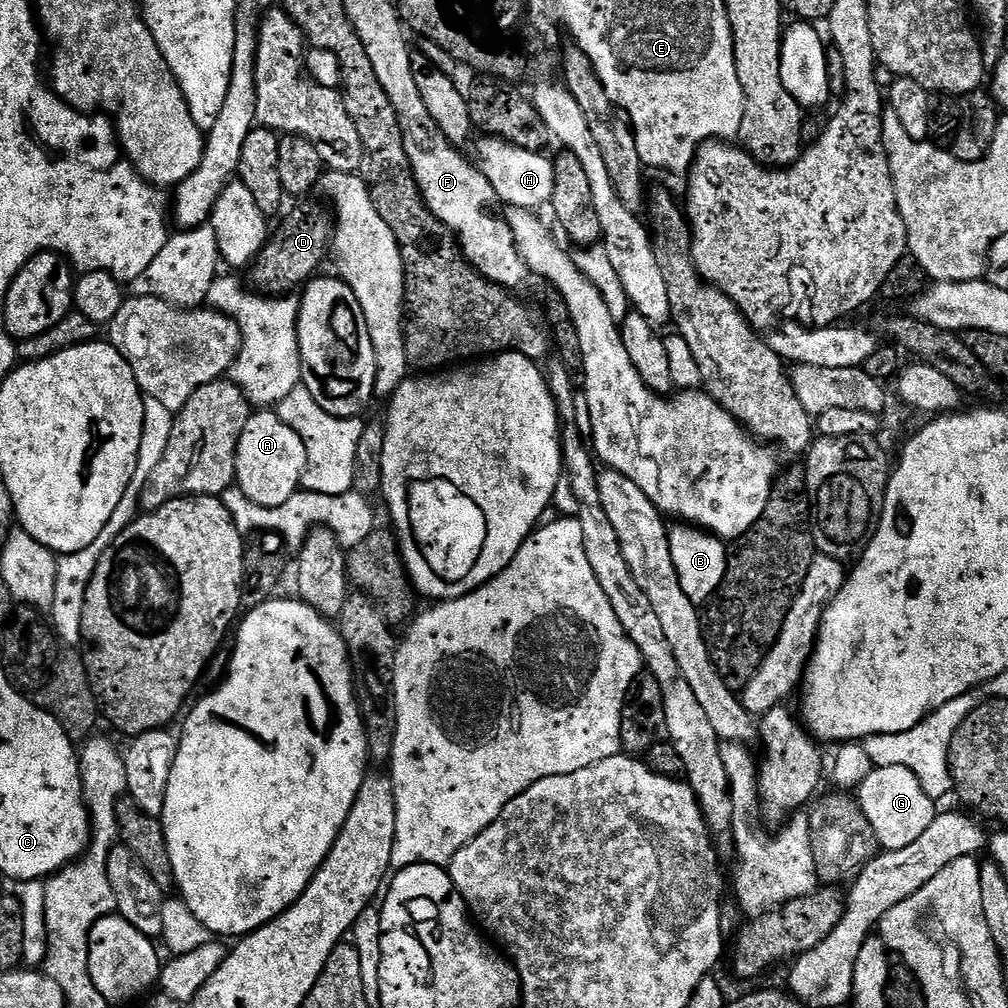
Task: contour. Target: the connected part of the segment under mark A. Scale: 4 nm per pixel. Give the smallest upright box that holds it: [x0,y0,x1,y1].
[235,410,308,507]

